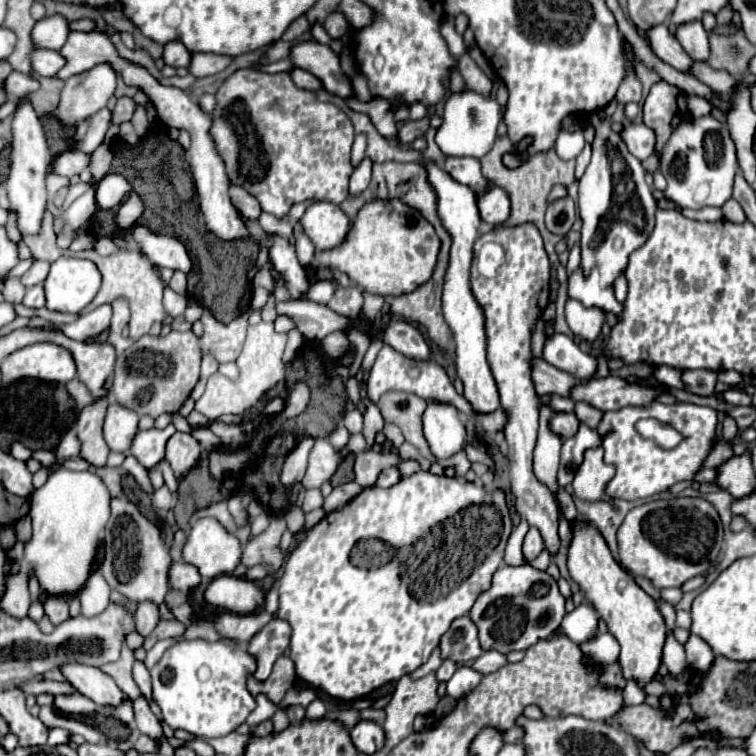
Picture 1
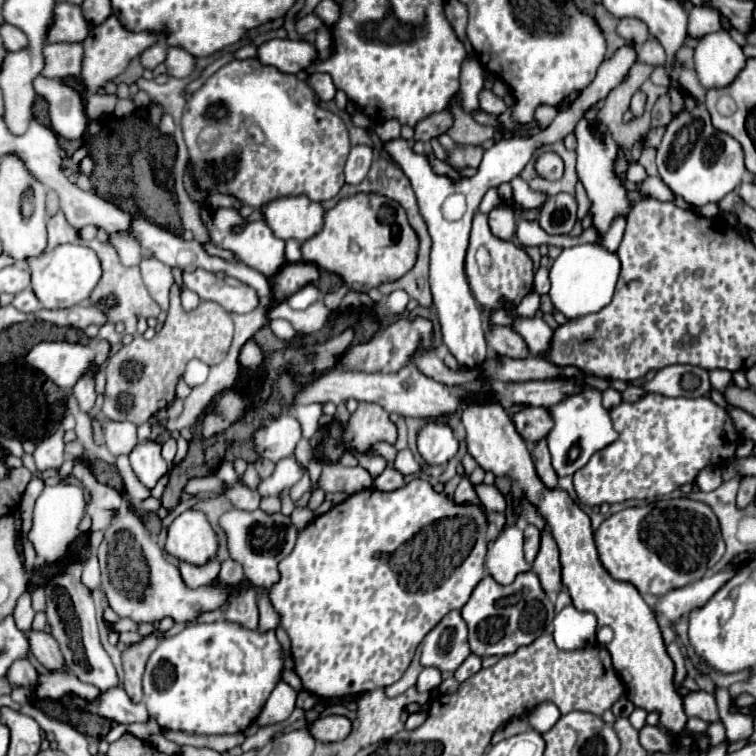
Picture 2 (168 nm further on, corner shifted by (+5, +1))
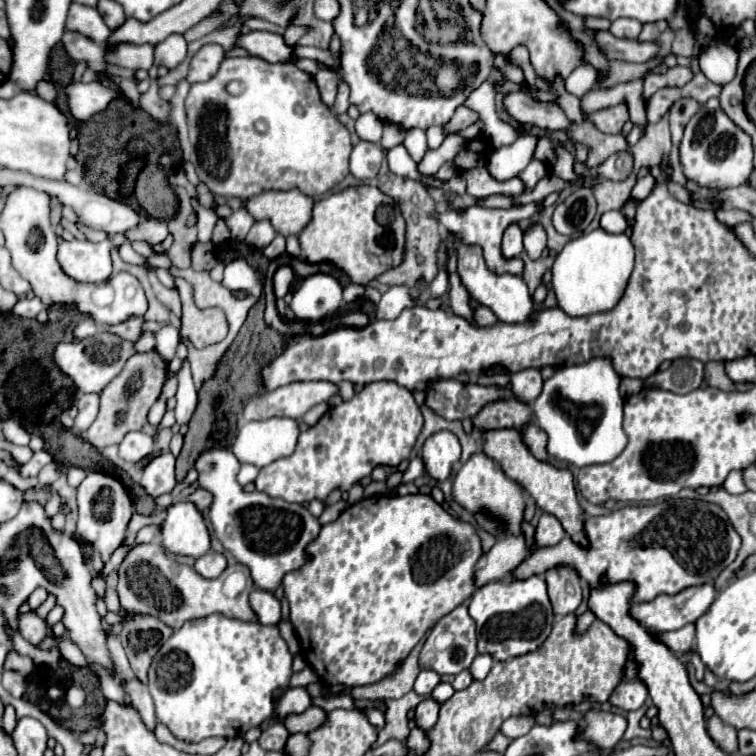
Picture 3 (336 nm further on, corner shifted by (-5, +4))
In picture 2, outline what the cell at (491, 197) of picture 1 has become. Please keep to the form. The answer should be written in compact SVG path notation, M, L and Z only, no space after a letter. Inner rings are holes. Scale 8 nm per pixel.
M498 206L494 208L490 214L490 228L492 228L492 234L500 240L512 240L512 234L516 230L516 220L514 220L514 214L506 208L506 206Z

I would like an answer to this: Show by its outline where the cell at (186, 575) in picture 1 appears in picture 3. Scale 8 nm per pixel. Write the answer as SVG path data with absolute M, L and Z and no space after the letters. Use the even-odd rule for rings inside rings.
M208 551L204 557L196 559L196 565L194 569L206 577L206 579L214 579L218 577L224 569L226 569L226 557L222 553L216 553L216 551Z

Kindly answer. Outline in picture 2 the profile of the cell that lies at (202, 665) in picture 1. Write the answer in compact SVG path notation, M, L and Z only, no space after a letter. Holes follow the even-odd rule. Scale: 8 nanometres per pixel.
M226 620L210 624L194 622L188 624L180 634L164 638L150 654L142 678L144 702L150 718L154 718L162 730L180 730L196 736L236 734L244 732L258 718L270 692L280 680L282 668L282 646L278 644L274 630L248 630Z

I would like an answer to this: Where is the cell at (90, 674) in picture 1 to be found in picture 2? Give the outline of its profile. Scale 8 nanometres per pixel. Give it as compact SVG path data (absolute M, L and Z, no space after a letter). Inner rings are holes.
M28 630L30 636L30 652L32 656L50 672L62 672L64 670L64 656L58 648L58 642L46 634L46 632L36 632Z

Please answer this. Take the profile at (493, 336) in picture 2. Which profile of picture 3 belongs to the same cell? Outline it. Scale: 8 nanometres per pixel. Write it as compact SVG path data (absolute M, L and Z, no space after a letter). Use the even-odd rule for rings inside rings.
M478 307L476 313L474 313L474 319L476 319L476 323L478 323L480 327L492 327L492 325L498 323L498 317L496 317L496 315L492 313L492 309L488 309L488 307Z

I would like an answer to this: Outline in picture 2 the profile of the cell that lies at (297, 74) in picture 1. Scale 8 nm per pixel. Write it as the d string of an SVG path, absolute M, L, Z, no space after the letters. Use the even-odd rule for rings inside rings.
M312 74L308 78L308 84L314 88L316 96L322 100L322 102L330 102L334 100L334 94L336 94L336 86L332 82L332 78L328 74Z

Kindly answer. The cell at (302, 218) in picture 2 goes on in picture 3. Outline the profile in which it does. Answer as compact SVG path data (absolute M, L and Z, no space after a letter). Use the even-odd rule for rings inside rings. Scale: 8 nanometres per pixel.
M298 189L264 191L248 199L246 209L256 221L268 219L278 233L288 237L302 233L302 229L312 221L314 199Z

